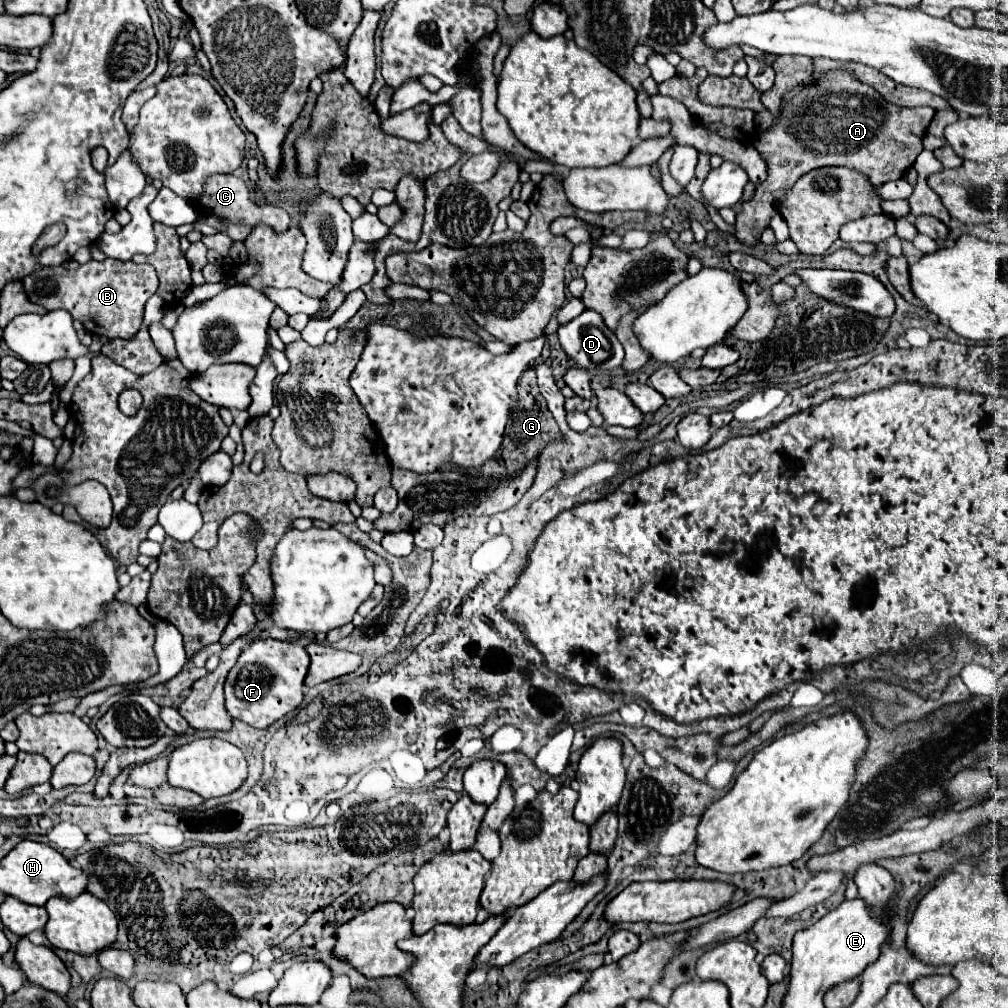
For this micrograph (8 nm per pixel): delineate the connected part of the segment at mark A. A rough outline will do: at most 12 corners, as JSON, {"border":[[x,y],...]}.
{"border":[[845,70],[781,102],[753,146],[769,178],[737,212],[755,246],[815,168],[903,178],[935,110]]}

